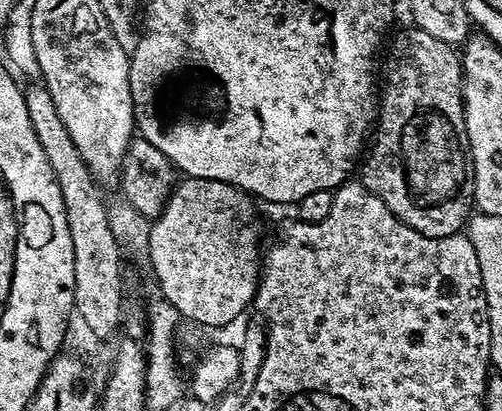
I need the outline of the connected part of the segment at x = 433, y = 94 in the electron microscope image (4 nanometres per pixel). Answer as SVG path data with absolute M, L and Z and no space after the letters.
M403 27L397 32L399 35L390 43L390 56L386 59L386 88L381 88L380 102L376 107L376 126L372 131L372 142L365 156L366 164L362 167L360 182L384 205L388 205L390 212L404 225L416 229L416 233L424 233L424 237L448 237L459 234L467 226L472 215L472 200L474 198L474 162L470 159L470 146L466 132L466 106L462 104L462 57L456 50L455 44L445 43L432 33L424 33L419 27Z

